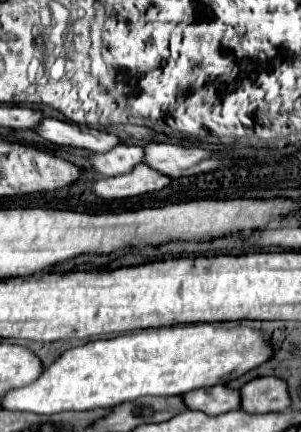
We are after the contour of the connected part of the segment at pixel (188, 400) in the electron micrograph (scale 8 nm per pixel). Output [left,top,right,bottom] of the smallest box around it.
[183,385,239,415]

